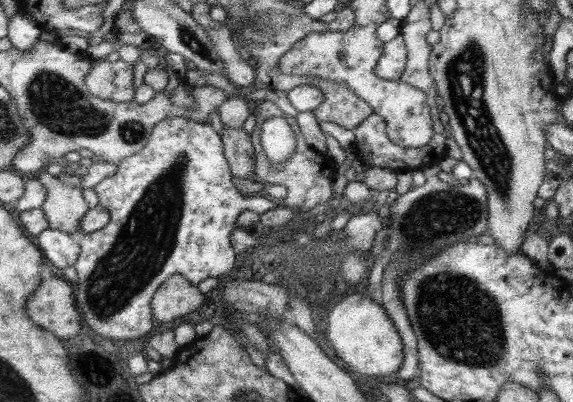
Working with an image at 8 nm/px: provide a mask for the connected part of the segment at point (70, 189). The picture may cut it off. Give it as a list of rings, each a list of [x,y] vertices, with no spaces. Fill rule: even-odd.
[[[42,170],[33,175],[39,178],[46,188],[46,199],[40,209],[44,212],[48,227],[80,236],[80,226],[86,214],[90,211],[82,190],[60,181]]]

